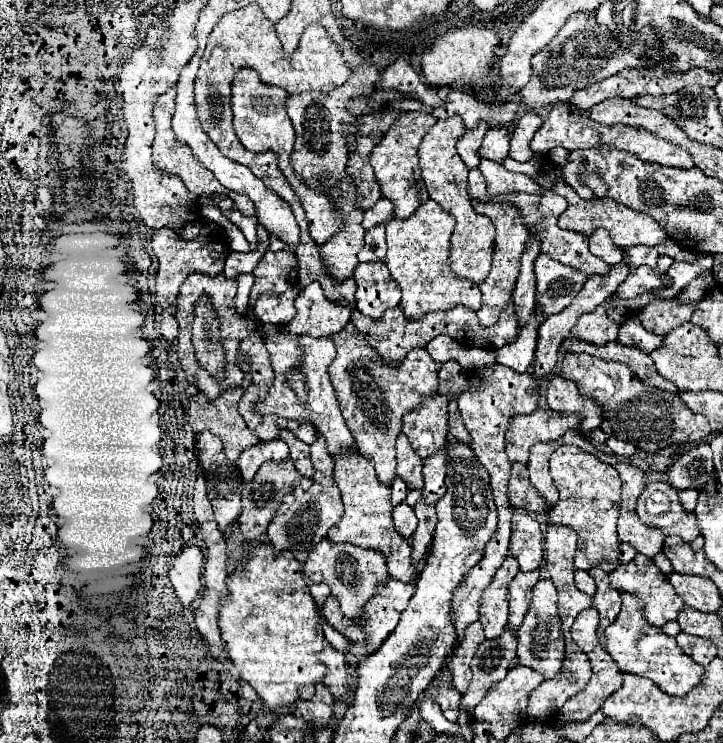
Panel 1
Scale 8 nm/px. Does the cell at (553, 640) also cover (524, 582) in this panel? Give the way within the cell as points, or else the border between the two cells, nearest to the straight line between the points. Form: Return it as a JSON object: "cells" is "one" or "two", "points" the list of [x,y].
{"cells":"two","points":[[517,637],[518,630],[523,624],[532,599],[532,590],[536,582],[541,579]]}

